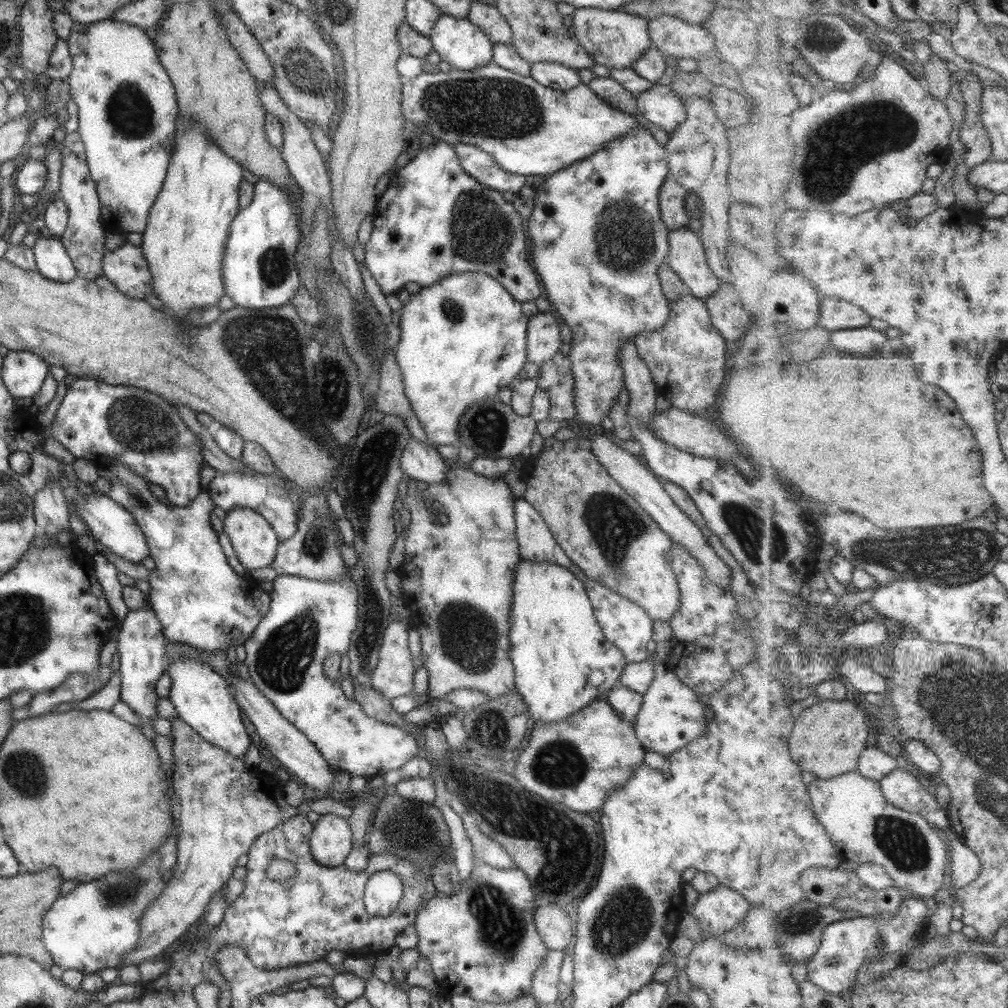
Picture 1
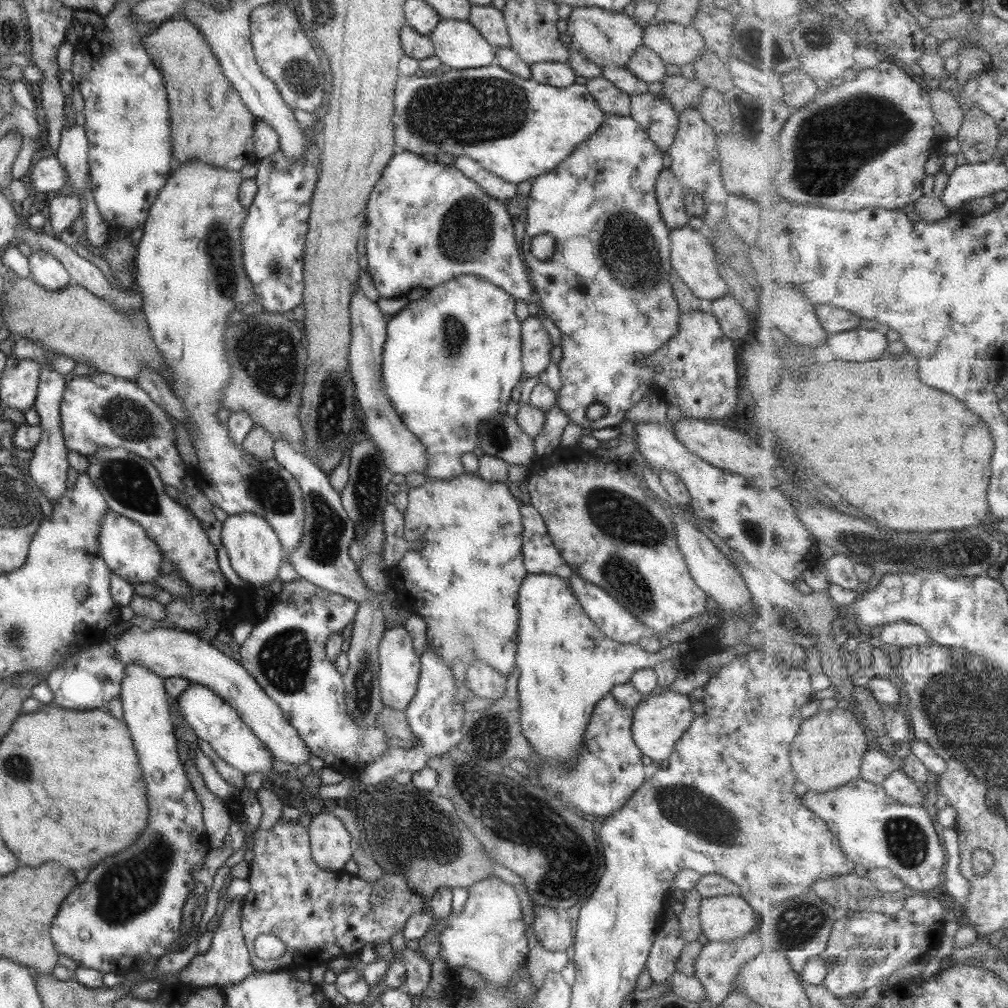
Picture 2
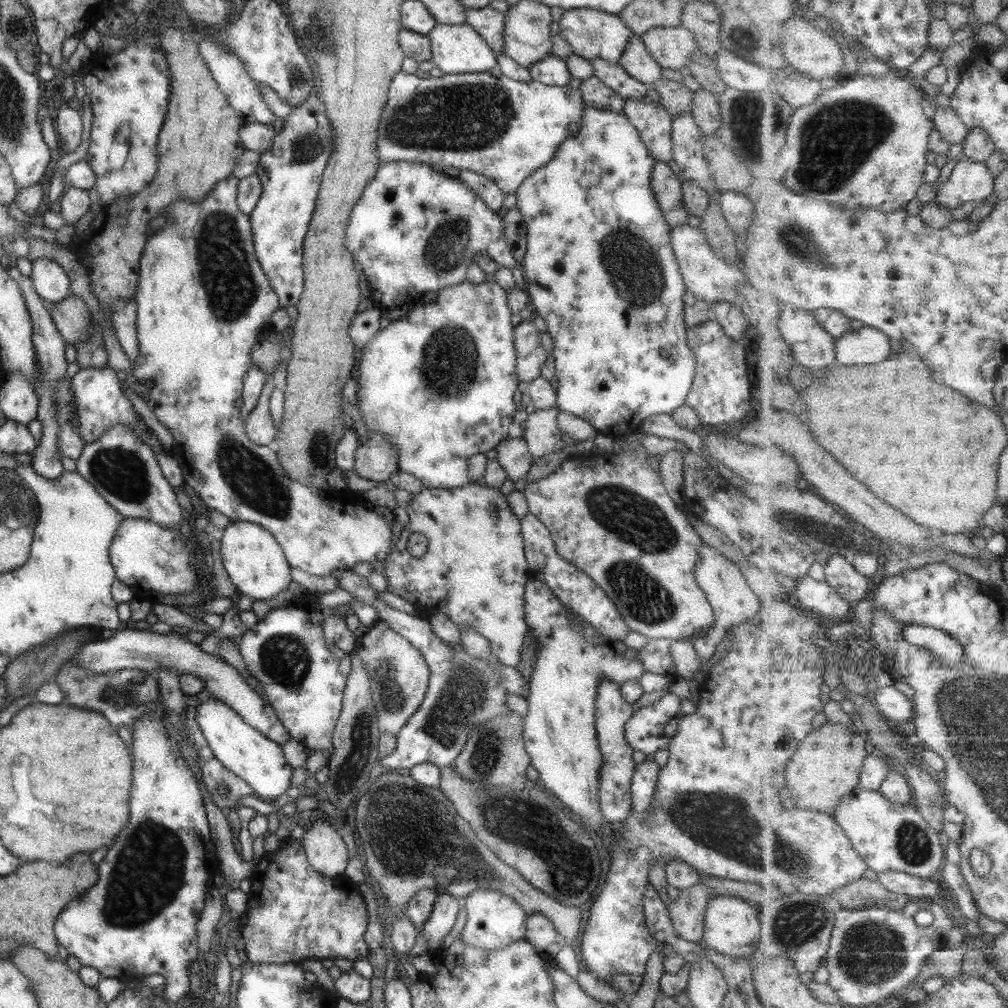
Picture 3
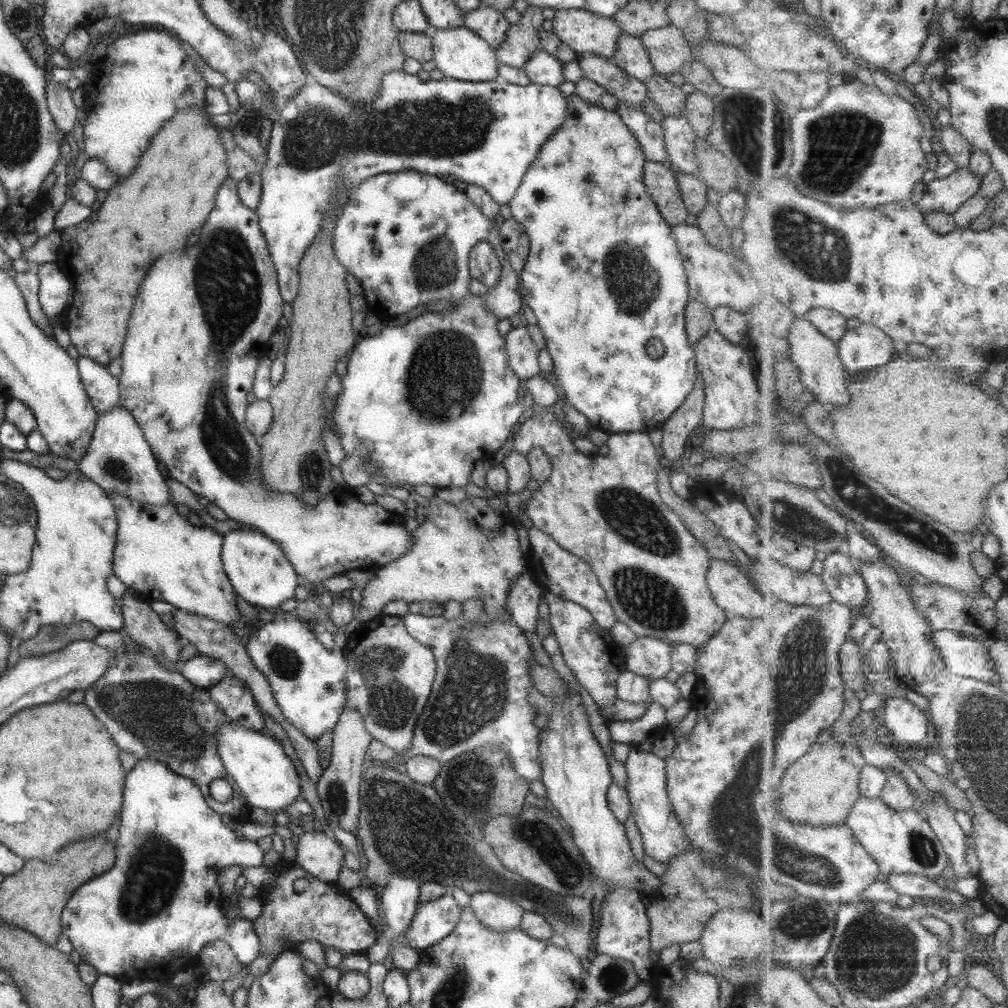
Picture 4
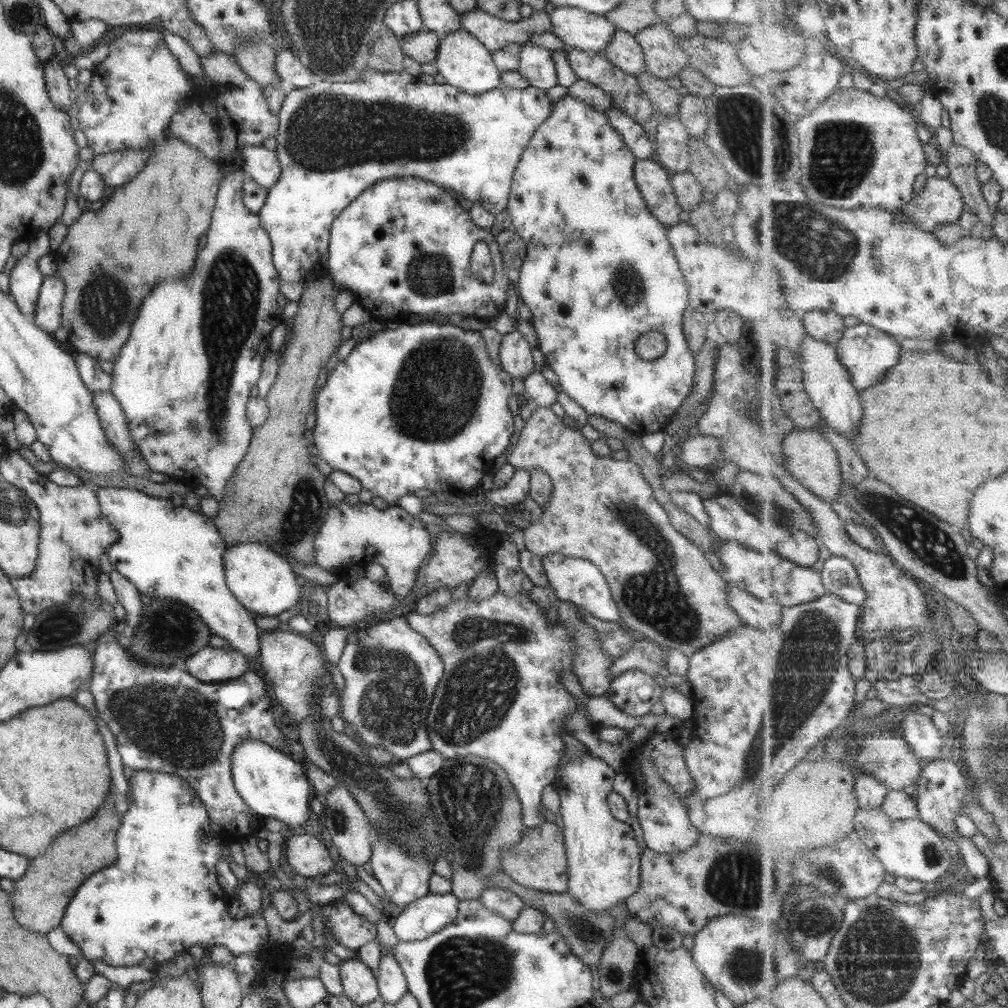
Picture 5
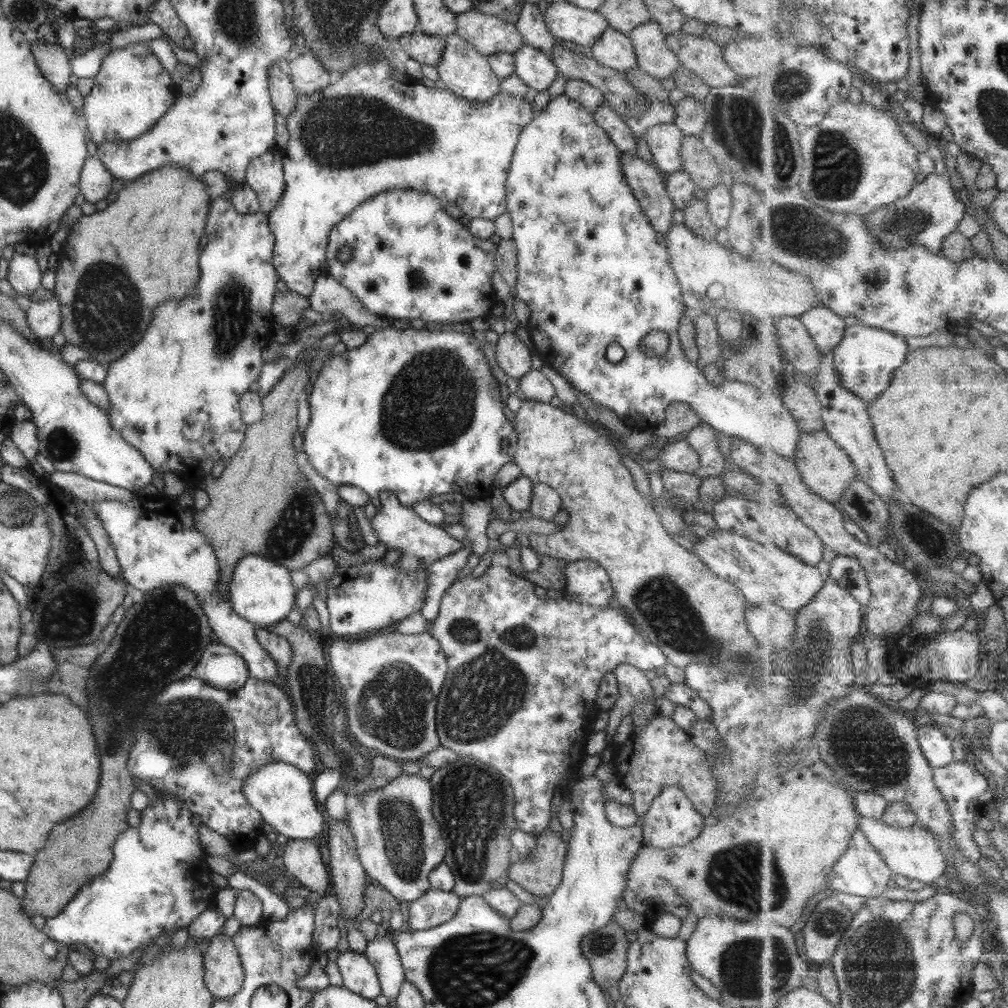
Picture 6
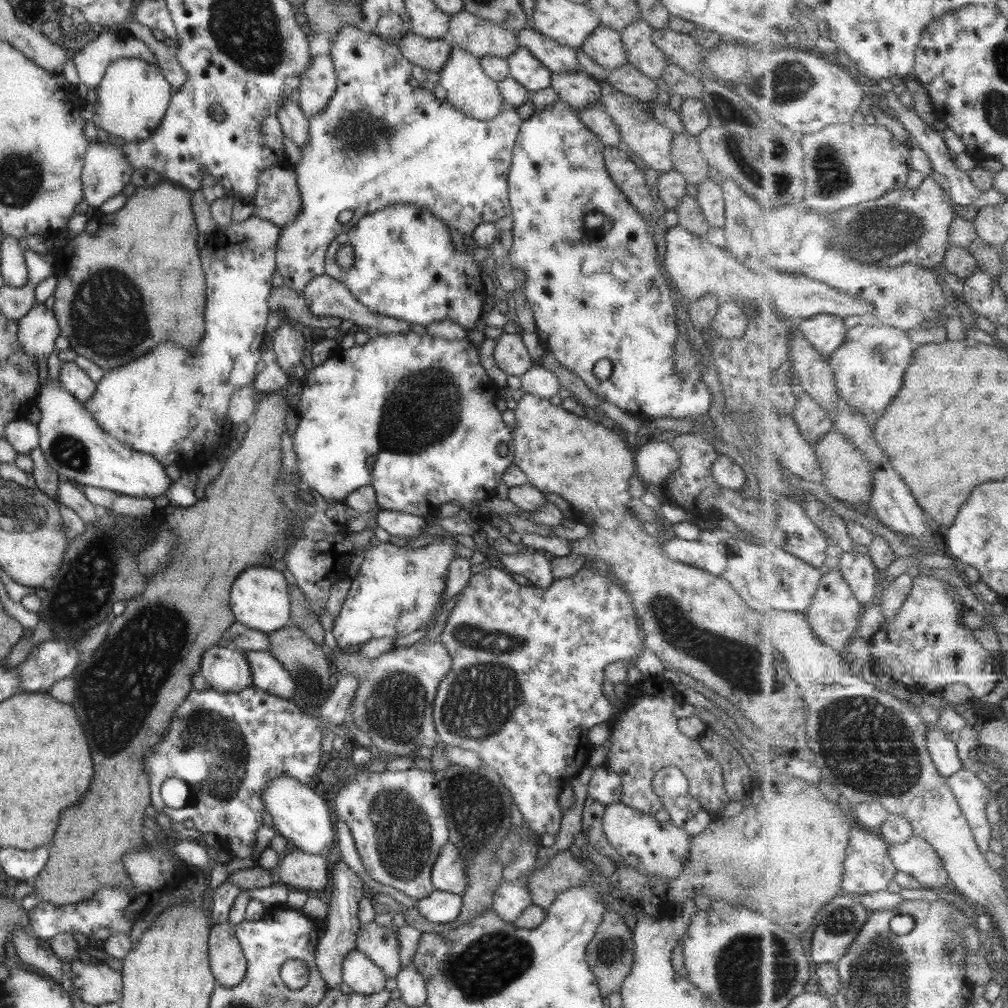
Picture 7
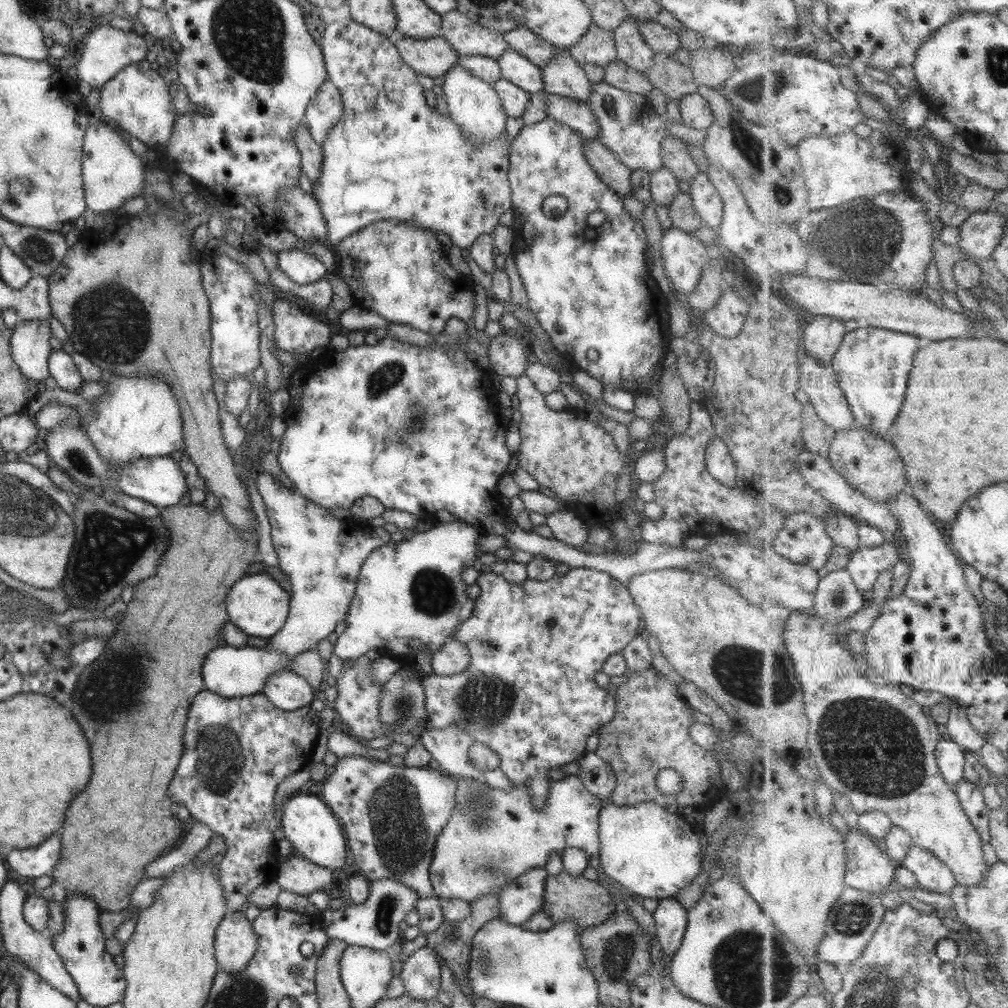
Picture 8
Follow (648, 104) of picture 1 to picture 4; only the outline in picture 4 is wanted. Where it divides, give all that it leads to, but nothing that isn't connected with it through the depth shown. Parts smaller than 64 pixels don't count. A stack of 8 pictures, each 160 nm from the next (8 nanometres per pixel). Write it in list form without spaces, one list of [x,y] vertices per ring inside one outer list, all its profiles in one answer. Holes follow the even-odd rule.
[[[620,103],[615,112],[639,143],[646,160],[667,165],[669,157],[663,142],[661,124],[650,119],[641,111],[641,107]]]

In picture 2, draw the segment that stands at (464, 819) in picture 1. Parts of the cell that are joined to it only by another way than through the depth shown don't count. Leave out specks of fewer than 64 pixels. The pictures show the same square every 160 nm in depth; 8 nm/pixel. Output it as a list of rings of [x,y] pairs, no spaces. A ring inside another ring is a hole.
[[[529,925],[524,929],[527,939],[528,957],[526,958],[527,971],[529,971],[529,985],[533,989],[541,989],[541,982],[545,980],[545,973],[559,973],[569,963],[565,951],[543,950],[538,943],[536,934]]]

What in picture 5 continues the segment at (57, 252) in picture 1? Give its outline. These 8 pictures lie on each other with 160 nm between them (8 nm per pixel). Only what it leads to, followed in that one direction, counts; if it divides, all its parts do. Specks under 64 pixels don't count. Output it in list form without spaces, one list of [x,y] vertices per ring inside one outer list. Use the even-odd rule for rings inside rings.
[[[55,273],[42,277],[33,322],[46,333],[60,327],[64,282]]]

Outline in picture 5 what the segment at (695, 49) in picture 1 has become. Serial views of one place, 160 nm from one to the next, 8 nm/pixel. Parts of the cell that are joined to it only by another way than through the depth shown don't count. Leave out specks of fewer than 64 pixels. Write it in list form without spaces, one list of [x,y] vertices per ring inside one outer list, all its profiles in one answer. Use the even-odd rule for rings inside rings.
[[[660,22],[633,36],[643,51],[645,70],[657,78],[669,78],[688,66],[679,38]]]

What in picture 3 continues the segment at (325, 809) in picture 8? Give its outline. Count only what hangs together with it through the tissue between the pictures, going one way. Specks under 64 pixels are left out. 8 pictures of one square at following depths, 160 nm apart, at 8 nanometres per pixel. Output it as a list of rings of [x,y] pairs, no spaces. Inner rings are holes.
[[[204,695],[196,706],[194,719],[212,756],[230,773],[246,782],[253,789],[252,794],[269,802],[285,792],[289,786],[292,768],[286,764],[279,745],[247,726],[228,706],[217,699],[208,699]]]

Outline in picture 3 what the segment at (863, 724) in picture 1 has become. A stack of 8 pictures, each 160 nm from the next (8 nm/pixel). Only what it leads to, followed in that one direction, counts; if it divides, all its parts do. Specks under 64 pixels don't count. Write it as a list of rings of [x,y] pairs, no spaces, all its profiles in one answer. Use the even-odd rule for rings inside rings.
[[[826,721],[824,725],[811,732],[811,736],[801,742],[801,750],[793,756],[793,762],[787,766],[789,788],[799,808],[821,810],[832,815],[837,805],[847,797],[856,786],[860,785],[865,758],[871,753],[868,740],[859,735],[855,727],[833,724]]]

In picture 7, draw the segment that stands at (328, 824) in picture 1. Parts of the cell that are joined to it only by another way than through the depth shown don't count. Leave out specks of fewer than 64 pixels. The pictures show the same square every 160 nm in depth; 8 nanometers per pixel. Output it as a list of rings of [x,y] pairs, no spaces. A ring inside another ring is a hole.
[[[291,848],[279,864],[279,882],[291,890],[319,892],[327,884],[325,863],[323,854],[307,854]]]

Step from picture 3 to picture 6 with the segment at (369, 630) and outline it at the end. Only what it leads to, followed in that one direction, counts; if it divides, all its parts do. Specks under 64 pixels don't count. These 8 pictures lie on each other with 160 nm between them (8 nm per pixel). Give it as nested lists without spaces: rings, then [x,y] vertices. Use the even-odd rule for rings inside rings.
[[[390,629],[355,639],[337,638],[328,651],[331,672],[344,695],[346,725],[361,750],[399,762],[415,762],[440,747],[435,732],[435,707],[447,665],[444,652],[428,632],[400,634]]]

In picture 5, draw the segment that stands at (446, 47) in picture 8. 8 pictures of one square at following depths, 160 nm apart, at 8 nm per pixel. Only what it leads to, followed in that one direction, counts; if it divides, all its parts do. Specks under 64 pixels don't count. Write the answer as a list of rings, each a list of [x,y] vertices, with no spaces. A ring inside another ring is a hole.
[[[422,29],[415,33],[402,35],[398,41],[403,55],[422,65],[434,62],[439,37],[438,34]]]

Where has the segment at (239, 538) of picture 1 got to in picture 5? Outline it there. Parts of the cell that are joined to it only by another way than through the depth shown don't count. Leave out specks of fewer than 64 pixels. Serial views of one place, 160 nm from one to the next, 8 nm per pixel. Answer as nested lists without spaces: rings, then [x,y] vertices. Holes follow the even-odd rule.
[[[259,542],[238,543],[222,552],[224,579],[229,592],[251,615],[277,617],[299,602],[300,578],[289,563]]]

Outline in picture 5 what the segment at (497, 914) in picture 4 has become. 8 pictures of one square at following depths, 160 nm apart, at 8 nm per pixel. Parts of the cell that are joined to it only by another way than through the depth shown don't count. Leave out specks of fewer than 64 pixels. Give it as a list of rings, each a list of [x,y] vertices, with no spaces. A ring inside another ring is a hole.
[[[485,888],[480,892],[478,901],[491,912],[498,914],[510,924],[517,918],[524,906],[522,900],[512,891],[506,889]]]

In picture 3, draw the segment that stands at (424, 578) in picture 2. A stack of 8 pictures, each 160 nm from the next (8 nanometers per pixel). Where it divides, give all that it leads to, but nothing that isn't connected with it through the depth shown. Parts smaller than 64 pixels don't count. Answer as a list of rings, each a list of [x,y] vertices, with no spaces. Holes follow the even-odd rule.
[[[472,482],[464,487],[453,489],[439,489],[439,488],[425,488],[423,487],[418,494],[412,494],[411,502],[407,504],[406,514],[408,516],[407,524],[401,530],[399,538],[395,544],[395,550],[389,552],[385,559],[383,576],[386,578],[388,584],[388,591],[401,596],[403,599],[411,600],[413,607],[418,608],[424,617],[428,617],[435,613],[445,615],[455,626],[457,630],[464,630],[464,628],[472,628],[479,636],[485,638],[490,648],[490,653],[496,662],[505,665],[506,667],[514,667],[517,661],[523,656],[523,646],[527,635],[527,625],[524,623],[524,588],[530,575],[527,568],[527,563],[524,557],[523,540],[520,536],[520,522],[515,517],[503,494],[499,489],[489,488],[482,483]],[[412,533],[419,533],[427,539],[426,551],[420,557],[413,557],[407,552],[406,542],[408,536]]]

